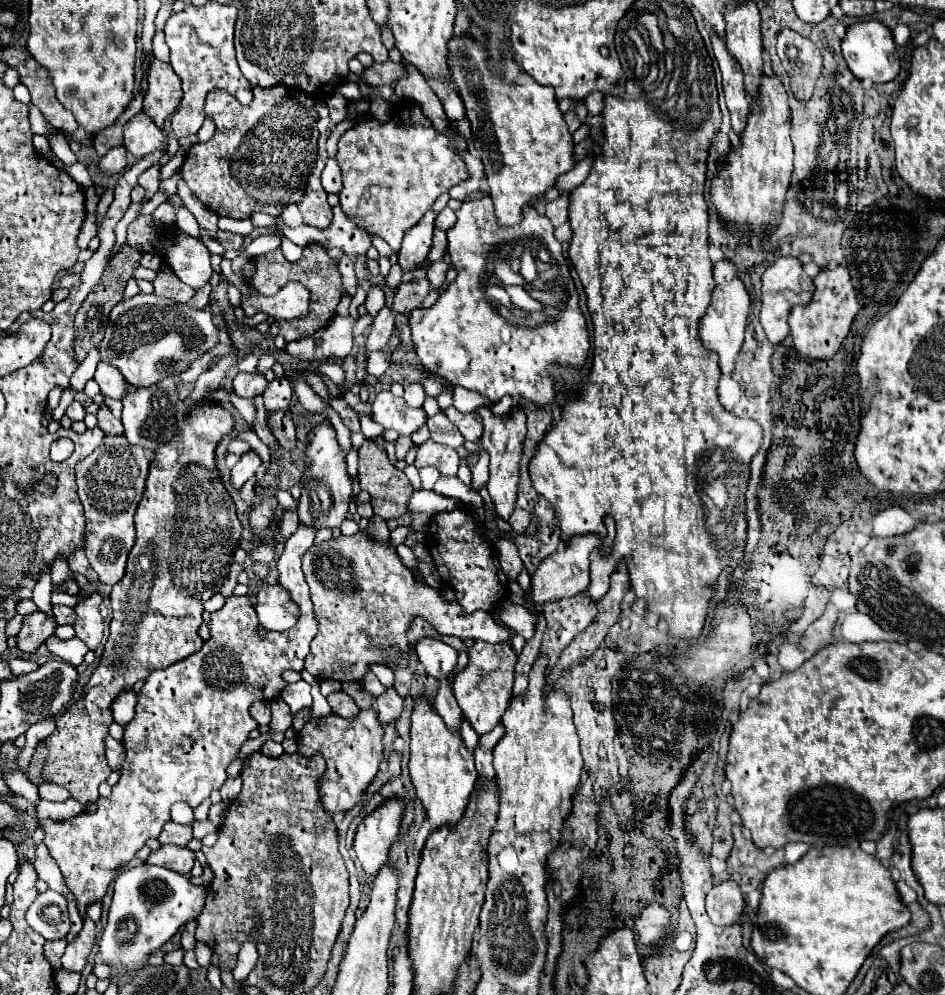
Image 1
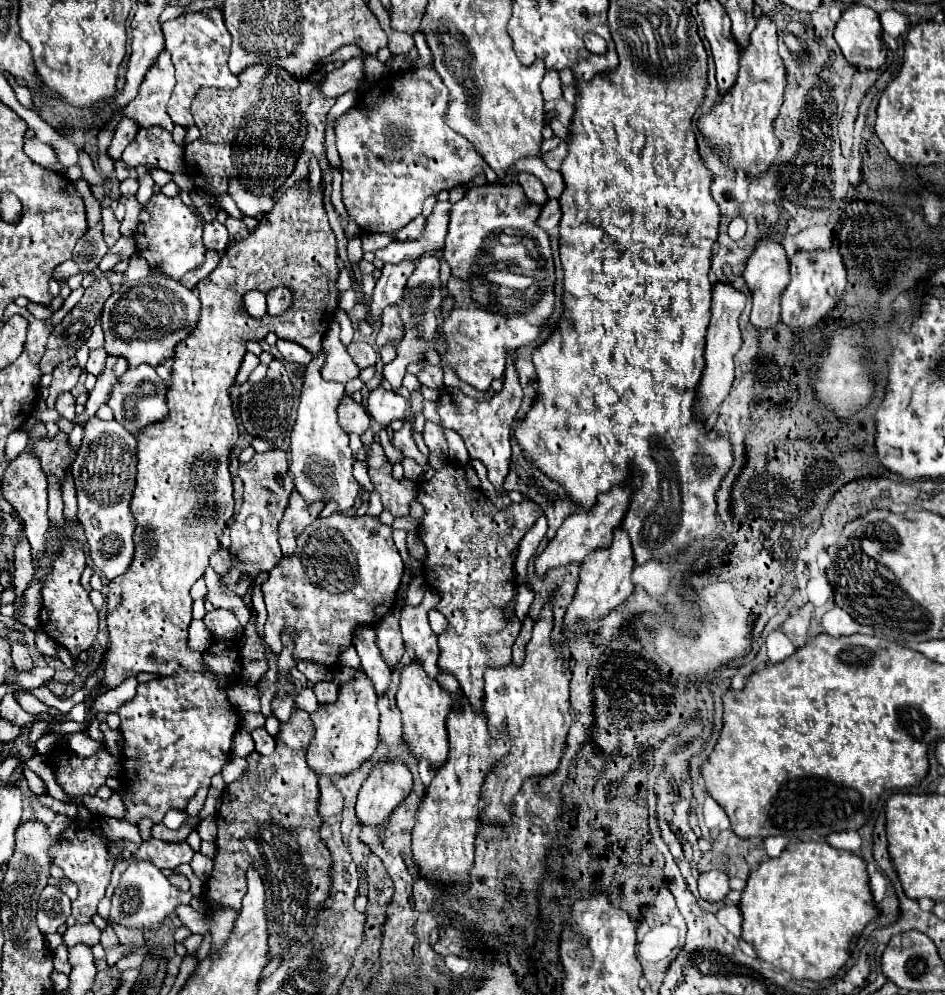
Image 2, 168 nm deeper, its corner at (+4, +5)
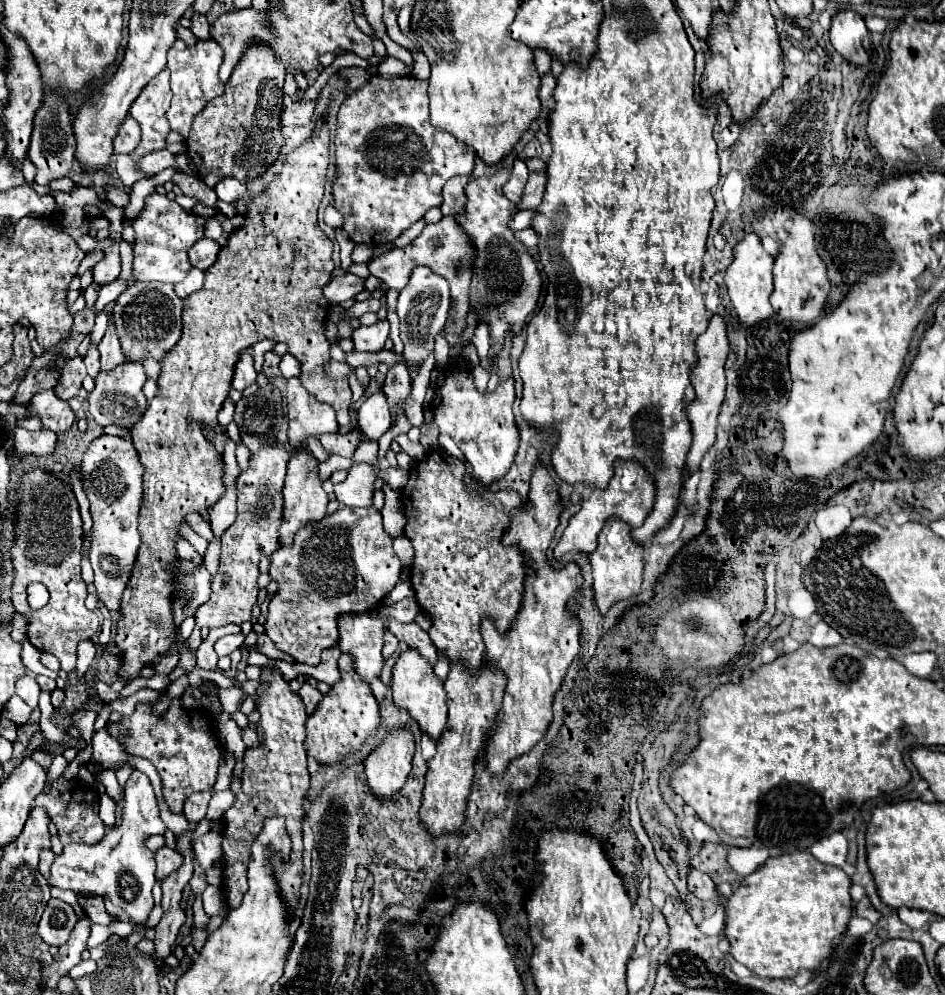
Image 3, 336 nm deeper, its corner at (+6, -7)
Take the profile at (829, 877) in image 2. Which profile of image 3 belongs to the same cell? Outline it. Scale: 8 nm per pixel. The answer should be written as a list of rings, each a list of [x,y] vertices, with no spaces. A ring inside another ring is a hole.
[[[792,852],[772,856],[756,872],[740,878],[740,886],[726,902],[724,936],[730,942],[730,956],[760,978],[794,978],[804,968],[818,968],[832,954],[832,942],[846,932],[850,916],[850,878],[840,868],[818,862],[810,852]]]

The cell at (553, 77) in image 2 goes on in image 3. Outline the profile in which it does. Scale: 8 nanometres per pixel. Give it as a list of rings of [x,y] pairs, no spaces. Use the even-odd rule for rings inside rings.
[[[542,49],[532,50],[534,52],[534,64],[540,74],[550,72],[550,55]]]

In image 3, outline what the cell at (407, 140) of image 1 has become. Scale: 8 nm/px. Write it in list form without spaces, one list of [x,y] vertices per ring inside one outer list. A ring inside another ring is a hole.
[[[374,74],[366,86],[348,94],[342,102],[336,120],[336,170],[338,180],[334,184],[334,208],[344,216],[344,230],[356,244],[378,246],[392,242],[398,234],[418,222],[430,208],[442,204],[444,184],[458,174],[470,174],[474,168],[474,148],[462,144],[462,140],[442,132],[430,124],[430,98],[428,80],[416,80],[412,76],[386,78]]]

